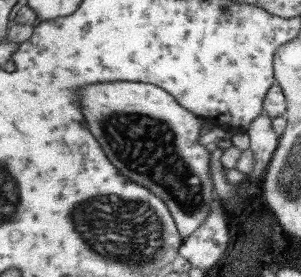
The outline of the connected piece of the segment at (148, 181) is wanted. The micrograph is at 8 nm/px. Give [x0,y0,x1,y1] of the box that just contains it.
[75,81,221,238]

